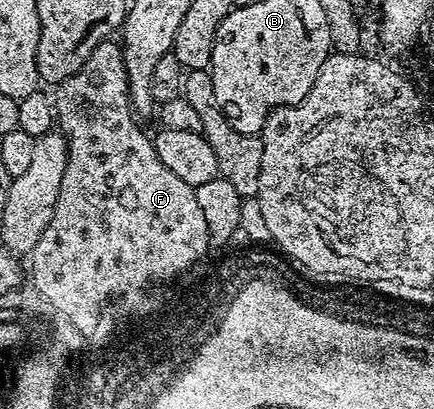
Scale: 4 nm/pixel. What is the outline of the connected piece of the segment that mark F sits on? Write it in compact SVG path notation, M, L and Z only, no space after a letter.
M116 40L100 41L95 47L95 51L91 51L87 63L83 63L83 67L79 67L79 71L75 71L75 75L71 75L66 81L56 86L55 121L69 148L67 167L63 171L62 186L59 187L58 202L55 203L51 221L40 235L39 241L35 243L33 251L28 254L29 269L27 265L27 273L28 276L29 273L33 276L33 285L37 288L38 295L49 304L48 308L53 313L64 310L77 325L81 326L81 329L85 330L85 333L90 333L90 330L94 330L98 326L98 305L101 305L105 295L114 292L118 287L131 286L132 284L141 285L144 281L152 278L169 277L170 274L174 273L174 270L179 270L181 266L193 261L193 258L197 257L197 253L204 249L207 222L203 220L203 210L200 209L198 201L195 200L194 186L183 183L183 179L179 179L173 172L167 171L167 167L163 167L150 134L145 134L137 126L138 120L129 104L129 84L127 83L127 73L123 67L121 46Z

